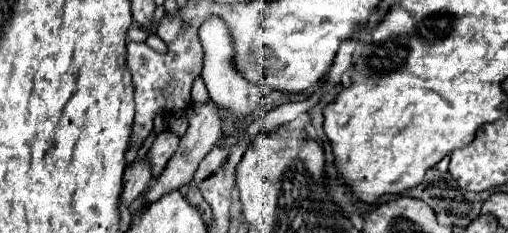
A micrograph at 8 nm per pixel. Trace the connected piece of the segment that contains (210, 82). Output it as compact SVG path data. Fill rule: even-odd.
M209 16L201 26L199 26L199 40L203 44L205 50L205 58L203 58L203 80L205 86L209 90L209 98L215 100L221 108L225 108L231 116L235 118L245 118L247 114L251 114L259 100L261 100L261 88L259 84L247 80L235 66L235 60L231 54L235 54L233 50L233 42L231 42L231 32L229 26L223 22L223 18L219 16Z

